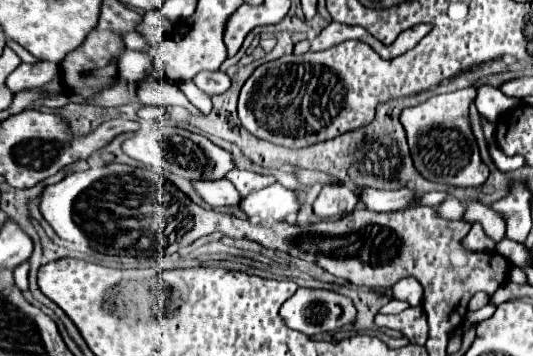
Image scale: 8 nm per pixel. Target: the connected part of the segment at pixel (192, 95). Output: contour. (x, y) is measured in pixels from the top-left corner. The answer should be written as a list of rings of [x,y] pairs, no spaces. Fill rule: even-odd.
[[[189,80],[189,82],[173,82],[185,96],[187,96],[187,100],[195,106],[195,108],[199,108],[203,114],[209,114],[211,112],[211,100],[209,100],[209,96],[205,96],[195,84],[193,84],[193,80]]]

